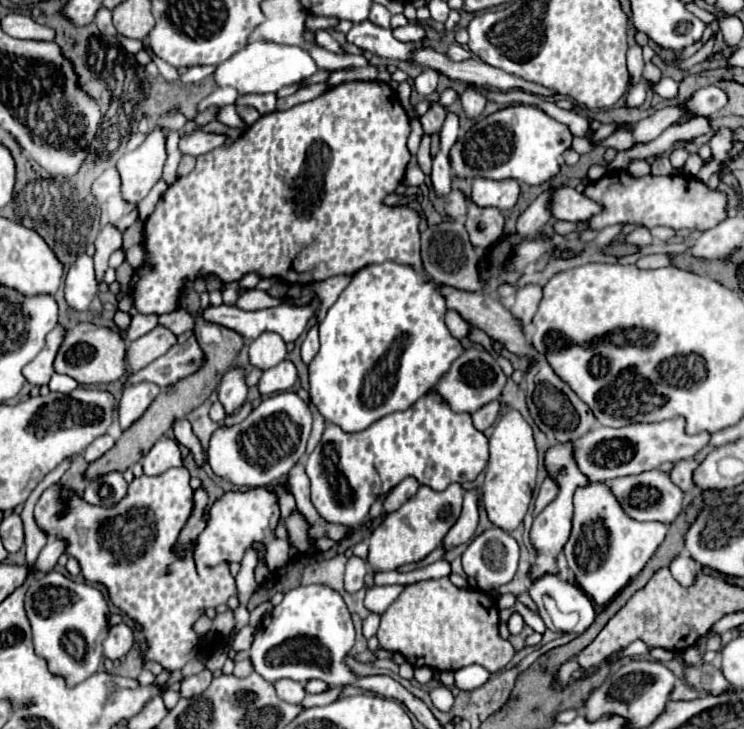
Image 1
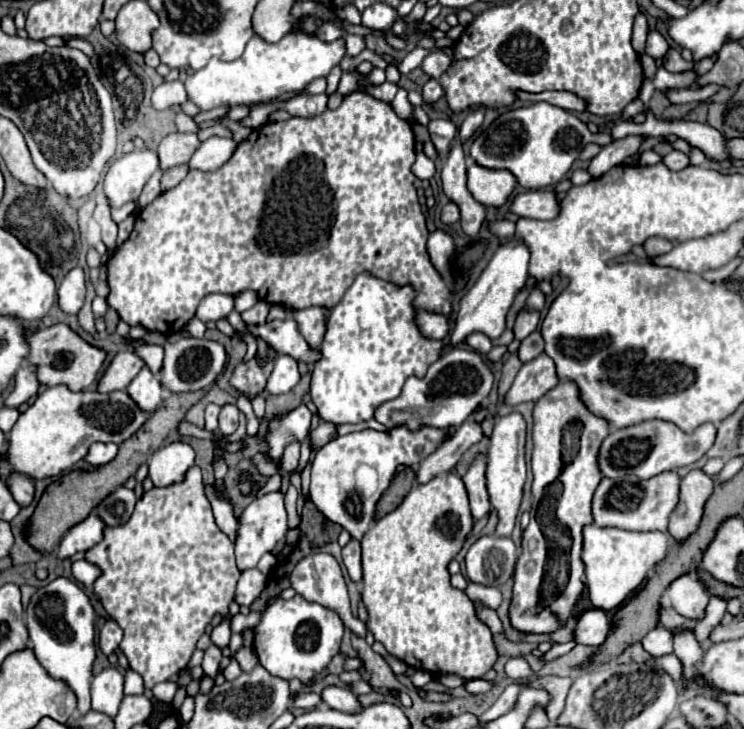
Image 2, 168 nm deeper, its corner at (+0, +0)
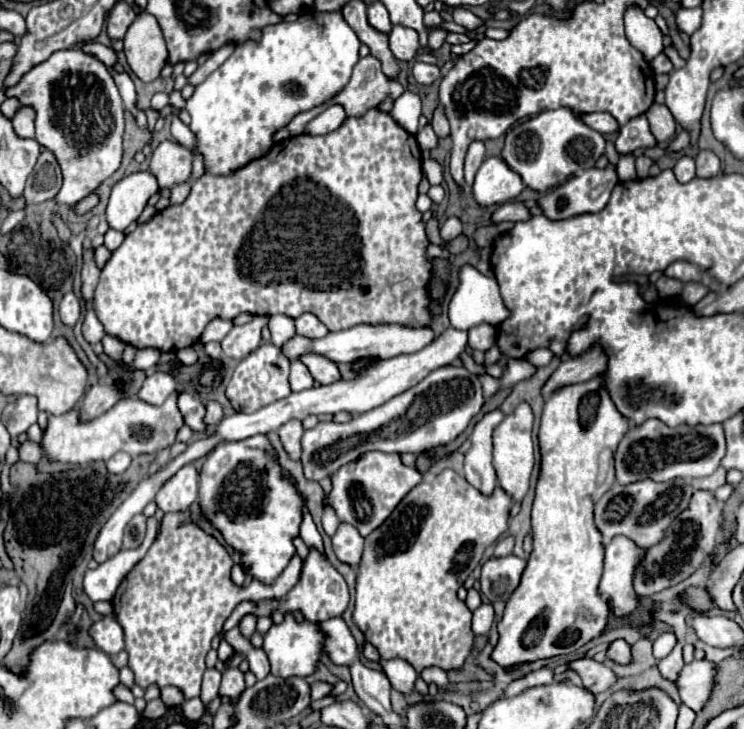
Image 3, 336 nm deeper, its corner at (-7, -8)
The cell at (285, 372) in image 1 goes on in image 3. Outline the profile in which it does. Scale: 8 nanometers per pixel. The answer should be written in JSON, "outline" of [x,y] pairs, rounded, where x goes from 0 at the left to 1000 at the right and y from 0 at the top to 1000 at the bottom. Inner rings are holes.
{"outline":[[[391,495],[388,528],[391,528],[391,536],[407,536],[407,534],[421,531],[421,517],[418,517],[415,506],[405,495]]]}

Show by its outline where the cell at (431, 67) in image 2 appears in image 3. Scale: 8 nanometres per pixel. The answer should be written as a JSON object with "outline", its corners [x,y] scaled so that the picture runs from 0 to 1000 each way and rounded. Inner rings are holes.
{"outline":[[[558,86],[555,106],[569,117],[579,117],[587,108],[593,108],[593,95],[587,89],[577,89],[577,86]]]}

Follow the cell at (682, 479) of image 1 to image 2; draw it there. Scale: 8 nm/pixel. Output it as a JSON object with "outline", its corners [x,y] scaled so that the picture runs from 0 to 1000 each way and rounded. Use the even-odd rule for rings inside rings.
{"outline":[[[927,646],[917,654],[914,663],[914,687],[901,706],[898,731],[909,745],[922,742],[933,726],[938,726],[938,715],[944,712],[944,698],[960,671],[960,657],[946,646]]]}

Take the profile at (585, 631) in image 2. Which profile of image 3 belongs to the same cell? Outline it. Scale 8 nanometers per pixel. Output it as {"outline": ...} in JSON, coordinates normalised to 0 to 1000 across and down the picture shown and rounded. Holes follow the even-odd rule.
{"outline":[[[827,877],[819,882],[816,893],[813,893],[816,904],[832,909],[832,912],[845,912],[851,907],[851,893],[848,885],[840,877]]]}

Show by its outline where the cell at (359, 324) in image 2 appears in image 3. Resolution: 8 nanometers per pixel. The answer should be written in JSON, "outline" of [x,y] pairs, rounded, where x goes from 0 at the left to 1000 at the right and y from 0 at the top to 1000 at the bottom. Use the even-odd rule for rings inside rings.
{"outline":[[[483,490],[483,492],[477,492],[477,495],[472,498],[472,509],[488,512],[488,509],[493,509],[496,503],[501,503],[501,501],[507,501],[507,498],[509,498],[507,490]]]}

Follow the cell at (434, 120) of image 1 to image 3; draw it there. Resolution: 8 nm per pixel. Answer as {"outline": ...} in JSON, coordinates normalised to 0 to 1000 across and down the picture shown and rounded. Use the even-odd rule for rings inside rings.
{"outline":[[[496,150],[485,160],[466,160],[461,171],[440,185],[399,185],[370,196],[353,215],[340,218],[329,229],[319,232],[313,240],[289,243],[273,237],[257,257],[257,267],[243,281],[230,281],[203,298],[203,303],[184,309],[181,317],[168,322],[160,342],[152,344],[144,364],[136,369],[136,383],[128,396],[128,429],[141,454],[165,471],[179,476],[208,476],[214,481],[235,481],[257,476],[267,468],[276,446],[286,435],[316,438],[321,429],[337,432],[386,432],[399,438],[407,429],[421,429],[429,435],[442,454],[472,451],[485,443],[539,443],[550,449],[571,449],[579,443],[579,358],[574,353],[577,328],[571,320],[571,306],[566,289],[558,284],[560,259],[569,243],[566,232],[566,204],[558,185],[547,182],[523,155],[509,150]]]}

